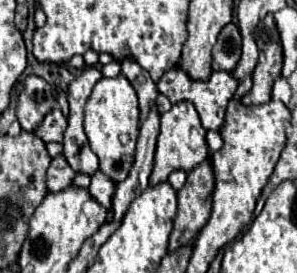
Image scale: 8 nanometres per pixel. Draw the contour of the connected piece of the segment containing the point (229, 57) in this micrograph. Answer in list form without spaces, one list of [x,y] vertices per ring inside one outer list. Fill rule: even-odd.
[[[228,23],[220,35],[218,41],[214,45],[212,51],[212,69],[214,71],[234,71],[238,59],[240,59],[240,51],[242,51],[242,37],[240,37],[240,29],[234,23]]]

